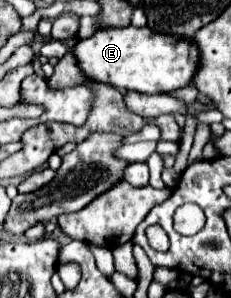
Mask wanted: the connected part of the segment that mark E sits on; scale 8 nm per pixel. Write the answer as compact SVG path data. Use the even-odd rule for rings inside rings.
M104 28L90 38L78 40L72 48L76 64L92 82L104 82L122 92L138 90L144 94L162 94L186 86L198 66L198 50L192 40L158 34L150 28Z

